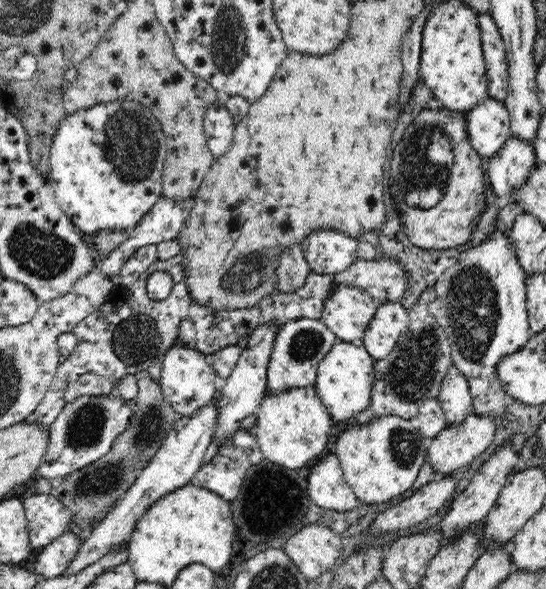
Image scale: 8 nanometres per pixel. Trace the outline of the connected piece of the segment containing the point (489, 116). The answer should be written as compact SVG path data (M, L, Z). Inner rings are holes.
M485 98L467 113L467 131L473 149L481 157L493 157L512 136L505 104Z

